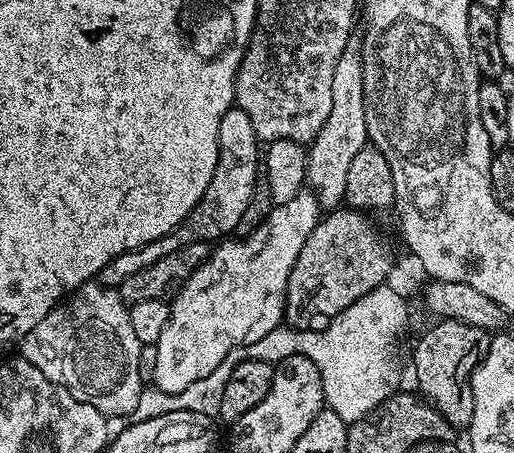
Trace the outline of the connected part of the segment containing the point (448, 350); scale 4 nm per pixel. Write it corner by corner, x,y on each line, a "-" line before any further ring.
441,320
434,328
429,328
417,340
417,349
413,352
413,372
417,375
417,384
420,395
428,400
433,407
447,418
454,429
468,429
471,422
471,414
475,410
473,391
471,390
471,378
477,364
485,357
485,351
489,345
490,333
483,328
476,328
470,324
464,324
458,320

